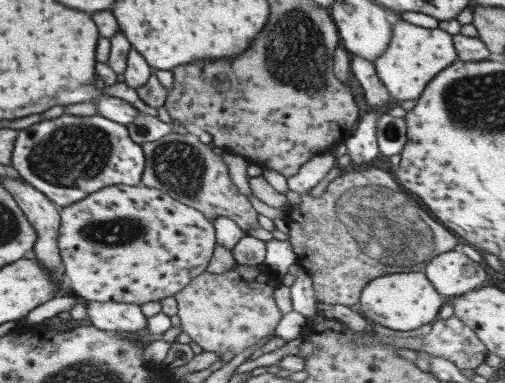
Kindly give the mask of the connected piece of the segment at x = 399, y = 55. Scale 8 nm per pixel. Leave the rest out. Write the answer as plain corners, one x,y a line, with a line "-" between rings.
403,19
391,20
391,37
385,51
373,60
376,76
391,99
399,102
417,100
426,84
443,68
456,60
450,34
436,27
422,28

